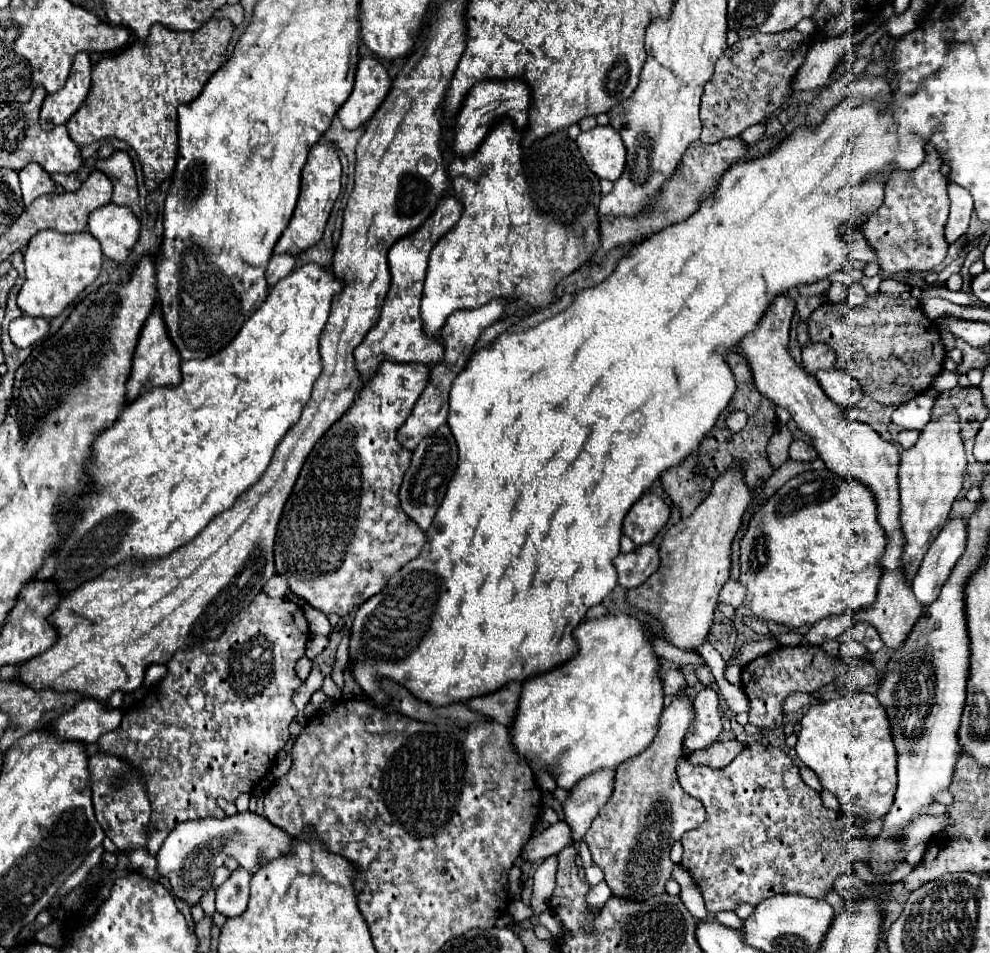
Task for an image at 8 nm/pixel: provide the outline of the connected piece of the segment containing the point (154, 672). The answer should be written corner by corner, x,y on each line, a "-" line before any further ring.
153,665
147,675
145,675
145,685
155,685
159,683
163,677
167,675
167,667
165,665

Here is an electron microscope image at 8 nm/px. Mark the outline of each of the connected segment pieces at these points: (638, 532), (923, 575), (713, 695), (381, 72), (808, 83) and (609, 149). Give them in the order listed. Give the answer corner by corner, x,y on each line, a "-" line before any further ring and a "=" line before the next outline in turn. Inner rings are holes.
645,493
627,513
623,521
623,533
633,539
635,545
651,543
653,537
669,519
669,507
655,493
=
949,519
939,537
929,547
923,563
913,579
913,593
921,605
929,605
939,595
957,559
963,555
967,543
967,527
963,519
=
705,687
695,697
695,721
685,737
685,747
689,753
705,751
719,741
721,719
717,713
719,693
711,687
=
365,57
357,65
355,85
349,99
337,111
339,121
345,129
359,129
363,127
377,107
383,103
385,95
389,93
391,79
387,69
373,57
=
833,37
827,41
813,43
793,77
791,91
811,91
825,85
837,61
843,55
855,51
857,47
853,47
847,37
=
597,125
577,137
579,151
599,179
617,181
625,169
625,145
611,125

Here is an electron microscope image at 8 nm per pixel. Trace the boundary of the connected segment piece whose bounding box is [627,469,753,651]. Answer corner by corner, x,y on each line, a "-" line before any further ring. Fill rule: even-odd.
725,471
693,515
681,519
665,533
659,543
659,569
643,585
627,591
627,605
659,619
669,645
683,651
699,651
709,639
719,591
729,579
731,543
751,497
753,491
743,483
741,471

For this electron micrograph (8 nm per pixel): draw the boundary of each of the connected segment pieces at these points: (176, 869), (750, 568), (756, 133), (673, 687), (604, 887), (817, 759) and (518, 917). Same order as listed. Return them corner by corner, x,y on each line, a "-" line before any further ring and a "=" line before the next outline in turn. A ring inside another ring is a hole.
253,811
235,813
223,819
207,817
207,819
197,819
197,821
185,821
185,823
179,823
161,845
157,853
157,871
159,875
169,879
175,897
193,905
193,903
199,903
203,891
211,887
209,877
215,867
223,865
225,859
233,857
241,867
253,873
257,869
259,855
263,855
265,859
281,857
289,853
291,849
289,841
291,839
283,829
271,825
267,819
259,817
=
819,469
819,471
805,471
793,479
789,479
749,521
749,529
745,533
745,537
741,539
741,577
739,581
745,585
747,593
745,593
745,601
743,605
757,617
763,621
773,621
779,625
787,625
791,629
797,627
811,627
817,621
825,619
825,617
835,617
835,615
843,615
843,613
851,613
857,609
865,609
873,605
873,599
877,599
877,587
879,587
879,579
881,579
881,555
885,555
885,547
887,547
887,535
883,531
883,527
877,523
877,503
875,503
875,495
873,491
869,491
869,487
865,487
861,481
855,479
841,479
841,475
835,475
829,469
=
751,125
749,129
745,129
741,133
741,141
747,143
747,145
753,145
763,133
765,133
765,125
=
661,667
659,669
659,677
661,677
661,683
663,683
665,695
675,697
681,691
681,687
685,687
685,679
683,679
683,673
679,669
=
601,881
599,885
595,885
595,887
589,891
589,903
593,905
591,909
597,911
599,905
603,905
605,899
609,899
609,897
611,897
611,889
609,889
609,885
607,885
605,881
=
849,693
833,701
825,701
819,705
813,705
807,709
807,713
801,719
801,733
797,737
795,751
799,759
815,771
819,777
823,789
831,791
839,803
843,813
857,815
865,821
877,821
883,815
887,815
889,807
893,805
895,789
897,789
897,753
891,739
889,721
885,715
885,709
871,693
=
521,899
511,901
509,907
507,907
507,911
509,911
509,915
513,917
513,921
517,921
517,923
521,923
523,917
525,917
525,919
531,917
531,909
529,909
529,905
525,905

